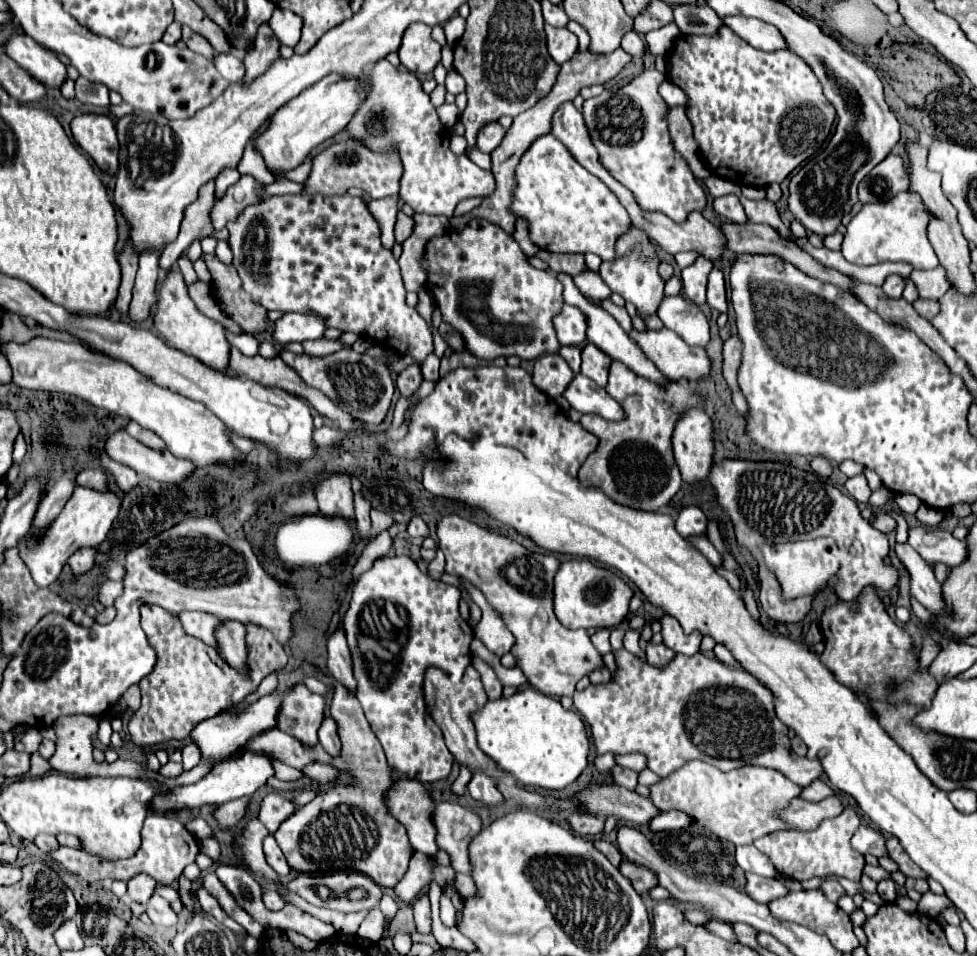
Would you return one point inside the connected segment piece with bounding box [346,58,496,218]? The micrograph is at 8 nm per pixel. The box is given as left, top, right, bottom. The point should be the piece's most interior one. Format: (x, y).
(397, 112)

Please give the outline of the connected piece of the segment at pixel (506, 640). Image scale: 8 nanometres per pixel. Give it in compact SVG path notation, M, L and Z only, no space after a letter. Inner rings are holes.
M460 578L460 584L462 584L464 590L470 594L472 602L476 602L476 604L482 608L482 620L480 620L480 624L474 628L474 634L482 640L482 644L484 644L490 652L494 652L494 654L498 654L498 656L508 654L508 652L512 650L512 646L514 646L514 636L512 636L510 630L506 628L502 616L500 616L494 608L488 606L484 594L482 594L480 590L476 590L476 586L472 586L472 584L470 584L468 580L464 580L464 578Z

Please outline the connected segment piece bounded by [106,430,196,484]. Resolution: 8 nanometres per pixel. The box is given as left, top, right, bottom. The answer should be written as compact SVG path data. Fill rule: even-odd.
M120 430L106 440L106 452L112 460L130 466L138 474L166 484L182 484L196 470L192 460L176 458L168 450L152 450L132 438L126 430Z

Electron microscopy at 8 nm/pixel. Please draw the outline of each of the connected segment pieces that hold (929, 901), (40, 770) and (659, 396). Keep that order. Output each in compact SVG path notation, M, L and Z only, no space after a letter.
M926 892L922 896L922 900L918 902L918 912L928 914L928 916L938 916L942 912L942 908L946 908L946 906L952 906L948 896L938 896L934 892Z
M32 754L30 756L30 776L44 776L48 772L48 764L44 758L40 758L40 754Z
M614 360L610 366L606 390L622 406L626 418L618 422L604 420L598 414L584 414L580 418L582 428L596 434L600 444L582 464L578 478L584 484L600 486L610 498L622 502L624 506L660 510L662 506L670 504L682 486L680 472L672 454L674 426L680 420L680 414L688 408L698 408L706 394L694 390L686 378L670 380L666 386L660 386L638 376L620 360Z

